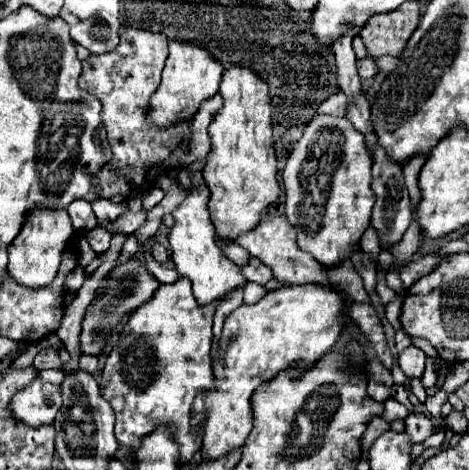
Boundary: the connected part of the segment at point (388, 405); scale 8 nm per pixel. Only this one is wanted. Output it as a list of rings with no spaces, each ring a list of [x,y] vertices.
[[[389,397],[385,403],[385,409],[383,409],[383,413],[381,413],[381,417],[385,419],[385,421],[389,421],[389,423],[393,423],[395,419],[405,419],[407,417],[407,411],[405,411],[405,407],[397,401],[397,399],[393,399],[393,397]]]

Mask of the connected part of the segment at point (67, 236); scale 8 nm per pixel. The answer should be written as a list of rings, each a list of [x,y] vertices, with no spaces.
[[[35,209],[33,213],[27,215],[27,221],[19,231],[19,235],[15,237],[13,245],[9,245],[9,265],[7,265],[9,275],[27,289],[47,287],[57,275],[61,255],[67,249],[67,245],[71,245],[71,237],[73,227],[67,211],[59,209],[57,213],[49,213],[43,209]]]

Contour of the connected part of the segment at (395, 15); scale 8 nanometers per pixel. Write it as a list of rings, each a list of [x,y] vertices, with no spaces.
[[[405,1],[399,9],[391,13],[373,15],[359,35],[371,57],[375,59],[381,55],[397,57],[405,49],[407,39],[415,31],[417,23],[419,23],[419,3]]]

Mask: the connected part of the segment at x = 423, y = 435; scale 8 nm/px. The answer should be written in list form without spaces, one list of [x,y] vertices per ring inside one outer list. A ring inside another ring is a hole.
[[[413,413],[405,419],[405,431],[411,439],[411,443],[421,443],[425,441],[431,433],[433,433],[433,425],[431,425],[431,419],[425,417],[425,415],[419,415],[419,413]]]

